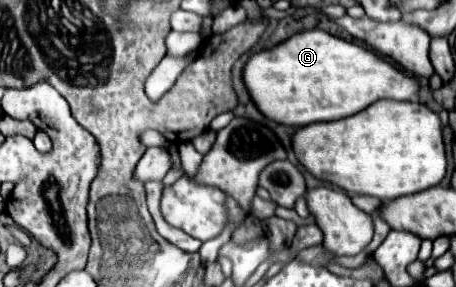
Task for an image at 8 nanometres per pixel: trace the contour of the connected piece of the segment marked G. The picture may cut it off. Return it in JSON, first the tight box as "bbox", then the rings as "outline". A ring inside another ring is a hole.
{"bbox":[243,30,419,128],"outline":[[[305,30],[299,34],[293,34],[291,38],[287,38],[285,42],[269,50],[251,54],[247,64],[243,66],[243,82],[253,104],[265,118],[277,124],[295,126],[295,128],[307,126],[313,122],[329,122],[329,120],[341,120],[341,118],[353,116],[381,98],[411,100],[413,94],[419,90],[419,82],[413,76],[401,72],[399,68],[395,68],[375,52],[359,44],[347,42],[343,38],[331,36],[329,32],[323,32],[323,30]]]}

